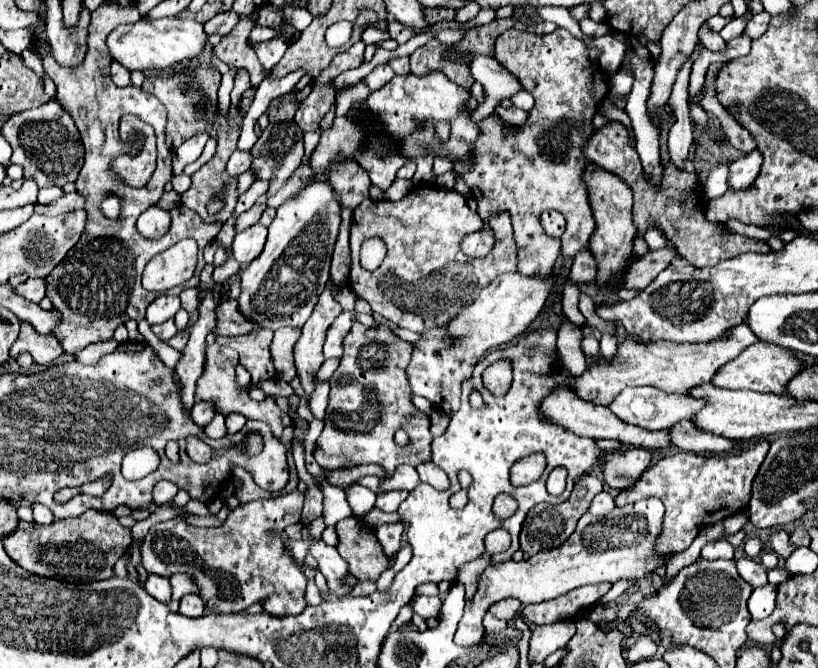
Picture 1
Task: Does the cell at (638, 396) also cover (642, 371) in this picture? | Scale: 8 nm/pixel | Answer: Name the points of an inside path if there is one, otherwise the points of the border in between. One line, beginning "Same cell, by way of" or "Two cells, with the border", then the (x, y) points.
Two cells, with the border (609, 406), (621, 394), (621, 391), (624, 391), (626, 388), (653, 386), (658, 387), (659, 389), (662, 389), (663, 391), (669, 393), (690, 393)

